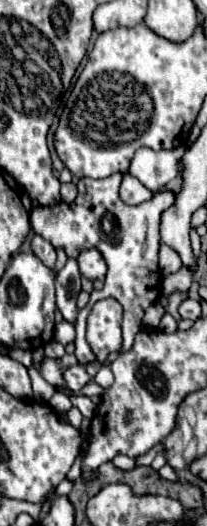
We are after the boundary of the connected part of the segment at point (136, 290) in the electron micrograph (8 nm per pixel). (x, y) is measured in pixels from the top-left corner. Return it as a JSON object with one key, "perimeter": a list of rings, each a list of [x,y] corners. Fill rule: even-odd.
{"perimeter":[[[121,173],[109,175],[105,179],[85,177],[79,181],[79,193],[69,207],[67,203],[57,203],[53,207],[37,207],[31,211],[33,231],[41,235],[43,239],[47,239],[55,249],[63,249],[67,257],[73,257],[73,259],[77,259],[79,253],[87,249],[97,249],[107,263],[105,287],[101,291],[91,293],[87,307],[79,311],[77,321],[75,321],[75,327],[77,327],[75,355],[81,365],[95,361],[95,353],[85,341],[85,321],[91,307],[97,301],[113,297],[121,303],[123,307],[121,353],[125,353],[133,347],[133,337],[141,331],[141,319],[143,319],[145,309],[159,299],[159,289],[161,289],[161,271],[157,265],[159,247],[161,247],[159,223],[161,223],[161,213],[175,203],[175,193],[159,191],[153,195],[153,199],[147,205],[129,207],[119,199],[119,183],[121,183]]]}

